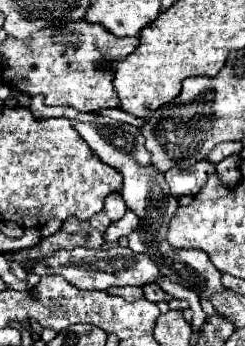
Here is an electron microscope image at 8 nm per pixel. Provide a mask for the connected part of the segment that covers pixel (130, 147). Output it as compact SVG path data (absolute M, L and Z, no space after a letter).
M99 115L93 123L77 123L75 129L79 131L79 135L87 141L87 145L93 149L93 153L107 165L113 165L115 169L119 169L123 173L123 199L125 205L135 211L141 219L139 227L135 229L135 233L129 235L129 247L135 253L147 253L163 271L163 275L167 279L171 279L173 283L179 283L181 287L187 287L191 291L195 291L199 297L211 299L211 295L215 293L223 293L227 291L221 283L221 271L215 269L215 265L211 265L211 259L207 257L207 253L203 251L183 251L183 249L171 249L171 245L165 239L167 233L167 225L171 221L171 217L175 215L179 201L169 193L169 187L165 185L163 173L157 173L149 167L149 153L145 149L145 139L141 135L141 131L133 125L125 125L121 121L109 119Z

